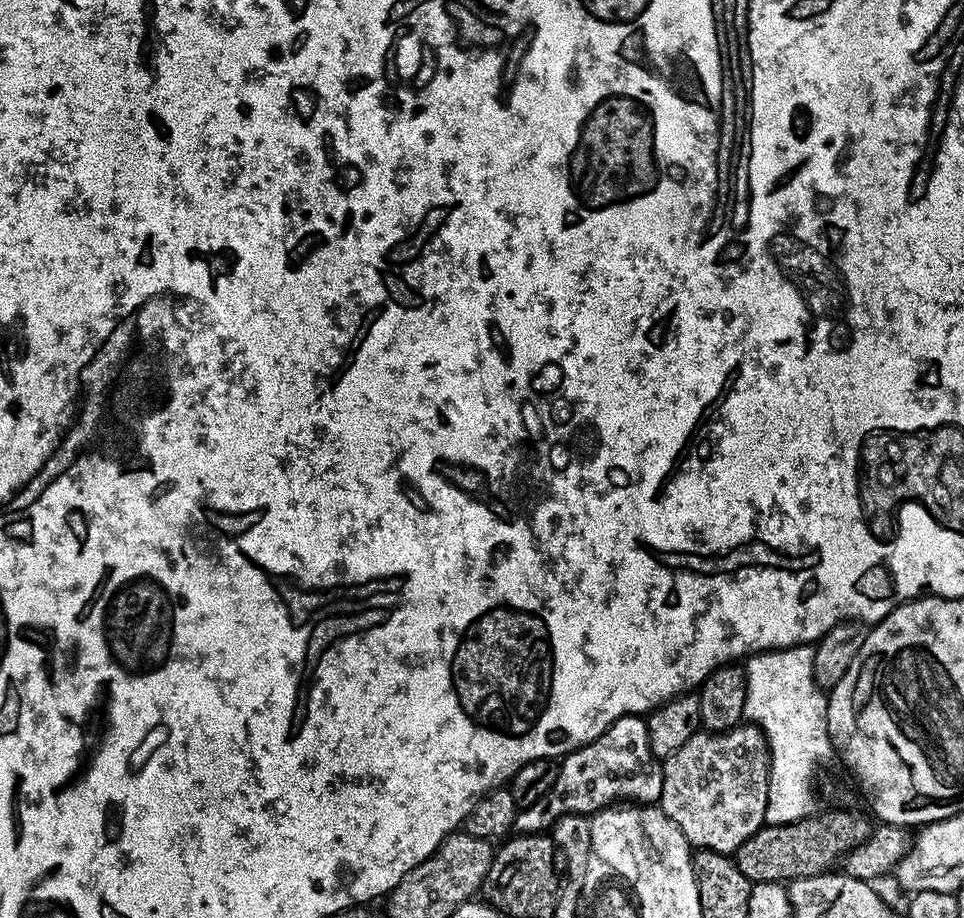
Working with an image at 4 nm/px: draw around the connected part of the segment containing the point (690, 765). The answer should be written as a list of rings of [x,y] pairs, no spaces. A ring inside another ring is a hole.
[[[755,724],[731,728],[729,732],[713,734],[701,730],[674,754],[663,761],[664,777],[658,807],[673,820],[696,850],[735,854],[759,828],[765,827],[764,815],[772,770],[768,754],[768,739]]]

